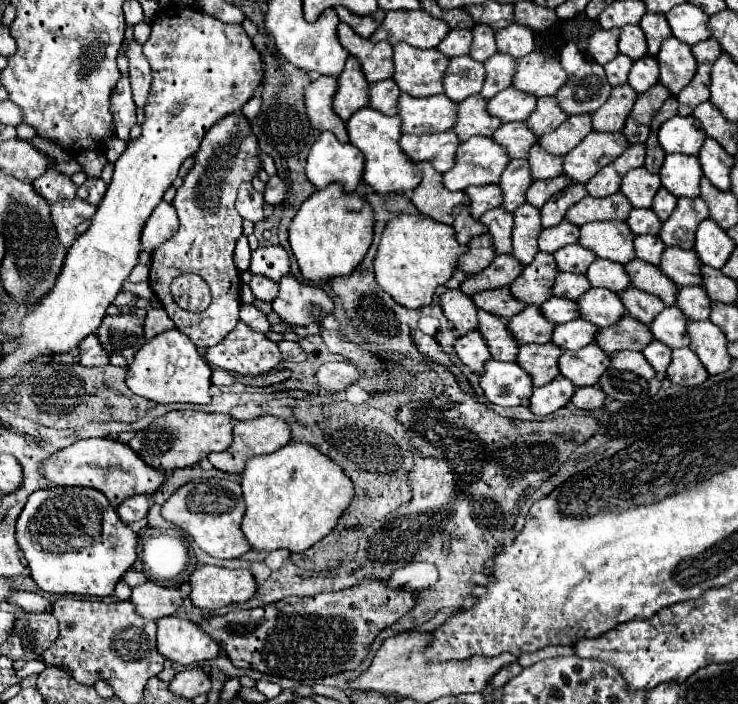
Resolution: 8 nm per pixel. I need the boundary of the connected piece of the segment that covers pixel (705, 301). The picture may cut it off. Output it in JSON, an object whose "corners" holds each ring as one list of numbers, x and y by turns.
{"corners":[[701,286,677,288,675,306,685,314,687,320,707,320,711,300,701,292]]}

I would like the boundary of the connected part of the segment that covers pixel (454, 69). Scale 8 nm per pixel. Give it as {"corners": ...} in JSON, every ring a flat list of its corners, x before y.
{"corners":[[469,56,451,58,443,76,443,94,453,102,461,102,467,96,479,94,485,80,483,74,485,70,481,62,475,62]]}

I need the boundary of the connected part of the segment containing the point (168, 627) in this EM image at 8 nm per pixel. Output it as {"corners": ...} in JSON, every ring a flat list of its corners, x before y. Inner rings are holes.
{"corners":[[167,616,157,620,157,650,171,662,189,666,211,660,219,646,191,620]]}

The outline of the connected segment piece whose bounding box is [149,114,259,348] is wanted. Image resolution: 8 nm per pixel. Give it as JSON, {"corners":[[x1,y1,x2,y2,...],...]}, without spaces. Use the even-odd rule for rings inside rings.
{"corners":[[233,114,233,116,227,116,225,120,221,120,221,124,215,124,211,128,211,132,205,136,201,148,197,150,197,154,193,156,195,158,195,166,191,168,191,172,183,178,183,186,177,188,177,194,175,194,175,200,173,200,173,206,177,210,177,216,179,216,179,230,165,242,161,244,157,250,153,250,151,254,151,272,149,272,149,286,153,288,155,296,159,298,161,306,165,308,165,312,169,314,169,318,175,322,175,326,187,334,195,346,199,348,209,348,209,346,215,346,219,344,239,322,239,308,241,308,241,276,239,276,239,270,235,266,235,260,233,260,233,250,235,250,235,244,237,240,241,238,243,234,243,228,241,228,241,222,243,218,239,216,237,208,235,208,235,198,237,198,237,188,241,182,251,182,251,178,257,174,259,170,259,160,257,160,257,140,255,136,251,134,251,126,247,128,247,120,241,116,241,114],[181,274,199,274,211,288,211,306,203,312,189,312,189,310,183,310,177,306,177,302,173,300,173,294,171,294,171,282,181,276]]}

